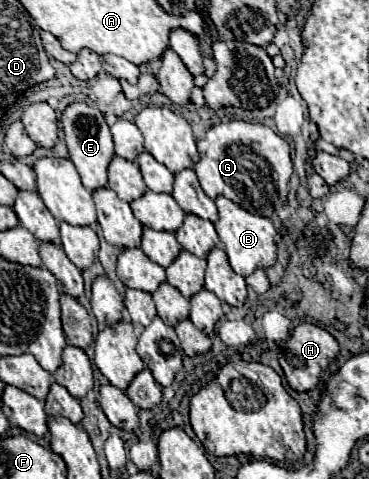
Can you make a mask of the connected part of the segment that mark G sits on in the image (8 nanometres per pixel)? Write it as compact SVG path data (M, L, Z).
M226 121L212 125L202 139L198 139L200 159L194 165L198 181L216 199L224 195L244 207L246 211L272 217L278 207L286 203L288 179L292 175L292 159L288 141L258 121Z

